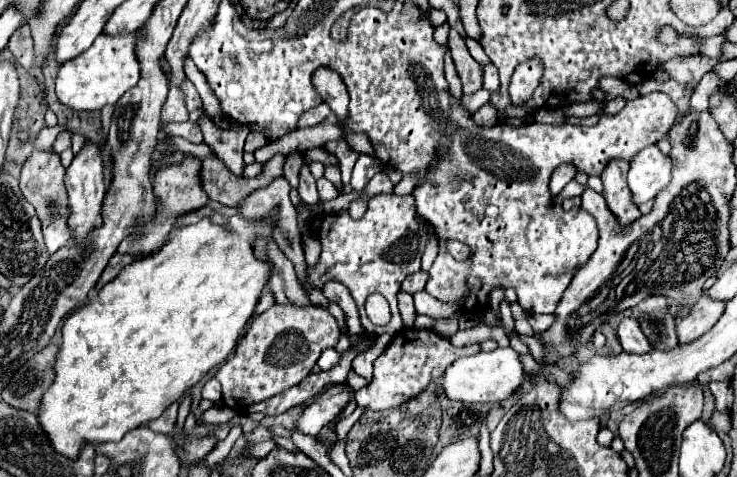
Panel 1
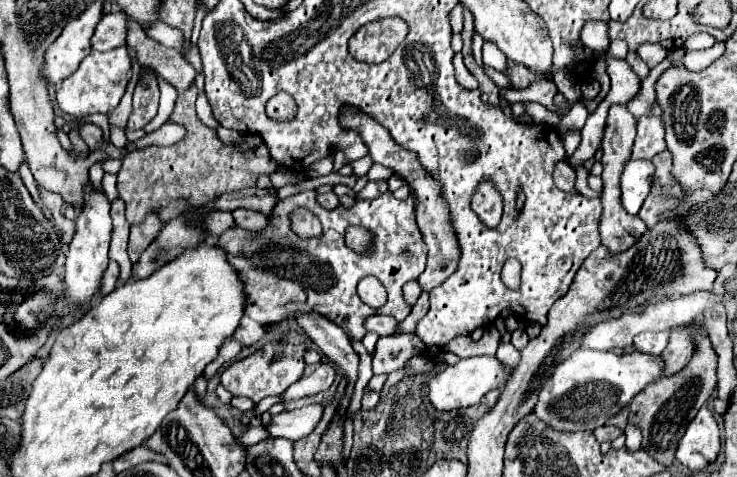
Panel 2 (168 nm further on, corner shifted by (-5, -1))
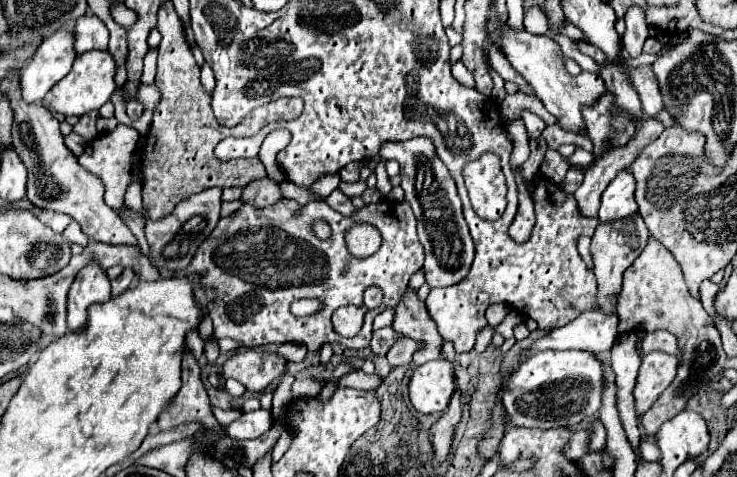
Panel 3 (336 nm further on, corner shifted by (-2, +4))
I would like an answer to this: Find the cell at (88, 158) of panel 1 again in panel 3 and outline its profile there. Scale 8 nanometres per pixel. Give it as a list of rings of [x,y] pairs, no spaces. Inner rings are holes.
[[[91,259],[85,269],[81,269],[67,295],[67,325],[71,331],[85,327],[87,307],[91,303],[101,303],[111,297],[111,285],[105,269]]]

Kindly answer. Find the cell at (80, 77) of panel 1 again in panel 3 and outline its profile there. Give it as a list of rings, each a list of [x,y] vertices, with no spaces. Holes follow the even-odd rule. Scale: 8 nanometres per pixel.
[[[87,51],[83,55],[77,55],[73,69],[51,89],[51,107],[61,115],[85,115],[89,111],[101,109],[111,95],[115,93],[115,59],[109,51]]]

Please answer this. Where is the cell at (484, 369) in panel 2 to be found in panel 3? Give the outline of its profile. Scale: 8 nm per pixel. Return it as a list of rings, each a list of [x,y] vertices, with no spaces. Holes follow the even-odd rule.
[[[435,359],[413,371],[409,399],[415,411],[443,413],[455,393],[455,385],[455,363],[447,359]]]

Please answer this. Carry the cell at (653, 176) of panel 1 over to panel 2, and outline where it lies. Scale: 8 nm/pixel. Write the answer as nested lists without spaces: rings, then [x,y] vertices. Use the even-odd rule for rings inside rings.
[[[628,160],[620,176],[622,206],[628,214],[638,214],[642,202],[650,192],[650,182],[654,176],[654,164],[650,160]]]

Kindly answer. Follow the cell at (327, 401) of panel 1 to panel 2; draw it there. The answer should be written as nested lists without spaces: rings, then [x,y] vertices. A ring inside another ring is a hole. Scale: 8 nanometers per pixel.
[[[312,404],[312,406],[304,406],[300,410],[280,412],[280,414],[272,416],[264,428],[272,438],[300,440],[300,438],[306,438],[316,428],[320,418],[322,418],[322,406]]]

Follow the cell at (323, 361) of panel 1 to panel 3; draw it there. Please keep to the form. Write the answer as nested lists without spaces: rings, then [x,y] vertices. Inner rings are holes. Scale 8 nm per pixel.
[[[285,343],[279,347],[277,353],[281,353],[281,357],[285,357],[287,361],[303,361],[307,355],[307,349],[299,343]]]

